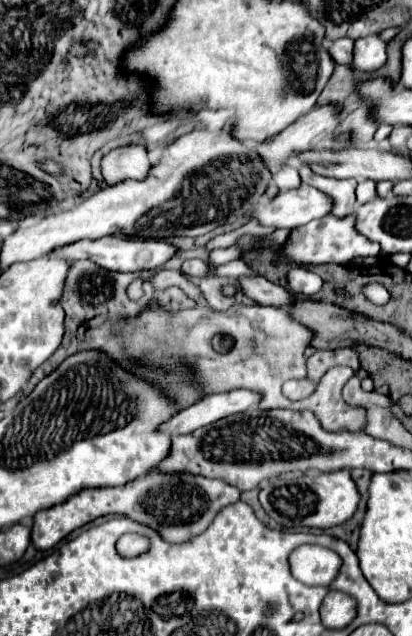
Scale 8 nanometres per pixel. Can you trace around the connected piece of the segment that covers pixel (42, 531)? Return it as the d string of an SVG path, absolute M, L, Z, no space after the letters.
M149 475L139 477L123 487L107 487L107 489L83 489L81 493L73 495L61 505L55 505L51 509L39 511L35 515L31 541L37 549L51 549L55 547L63 537L67 537L77 527L107 515L107 513L123 513L129 519L149 525L155 531L161 533L161 537L169 543L183 543L193 539L195 535L203 533L207 525L213 521L217 511L225 505L231 505L239 501L241 491L237 487L231 487L223 483L221 479L207 479L197 475Z

